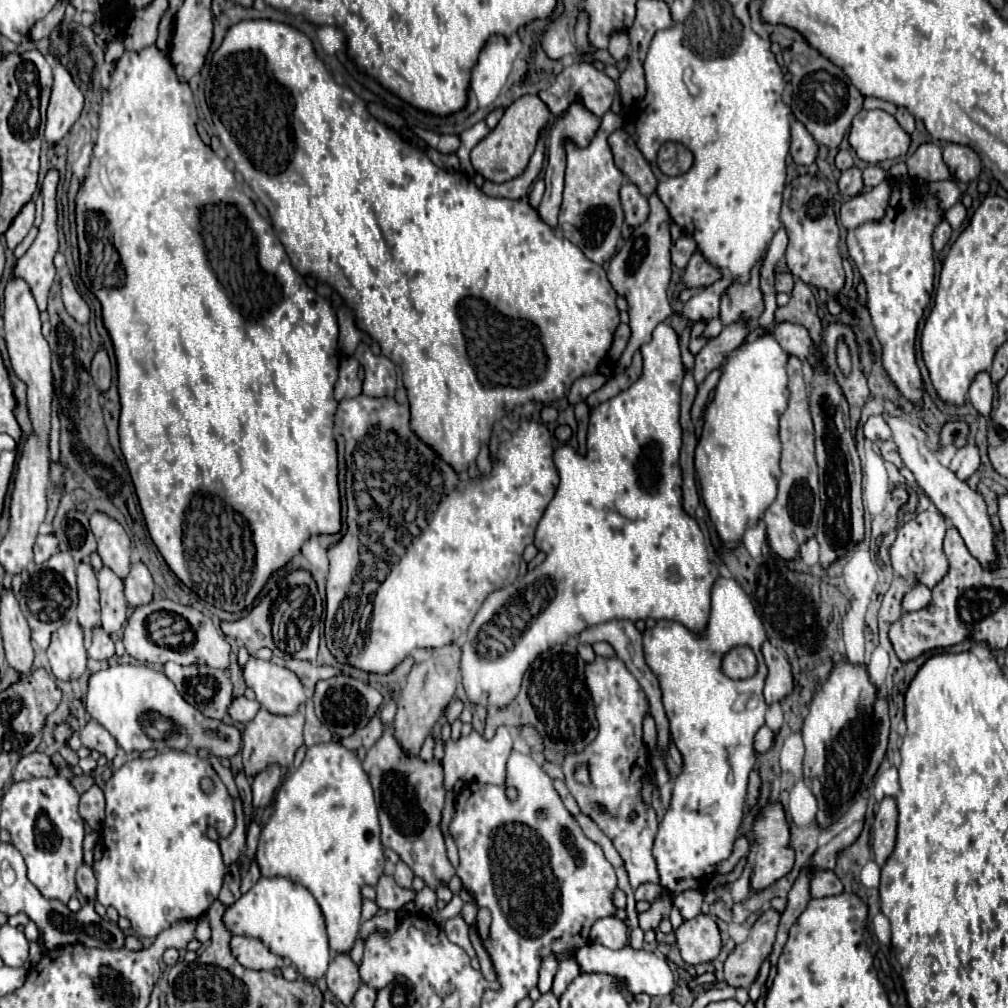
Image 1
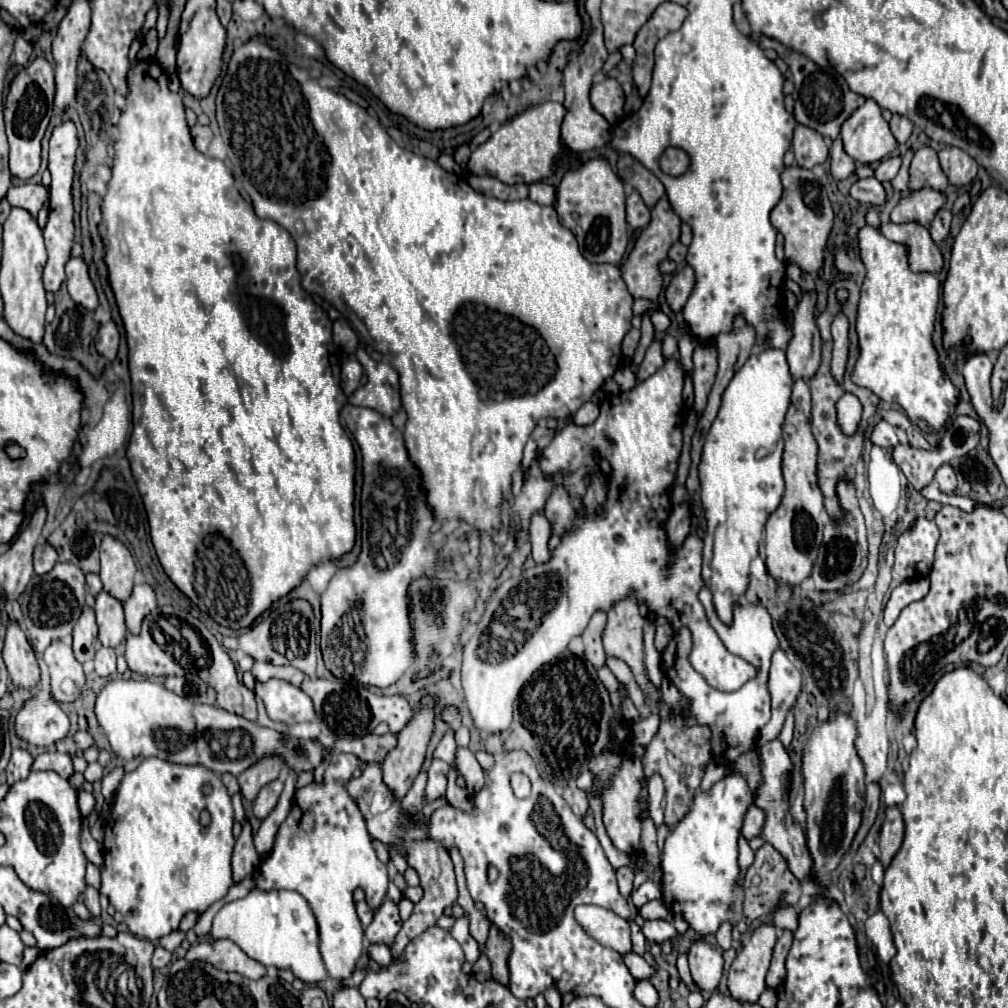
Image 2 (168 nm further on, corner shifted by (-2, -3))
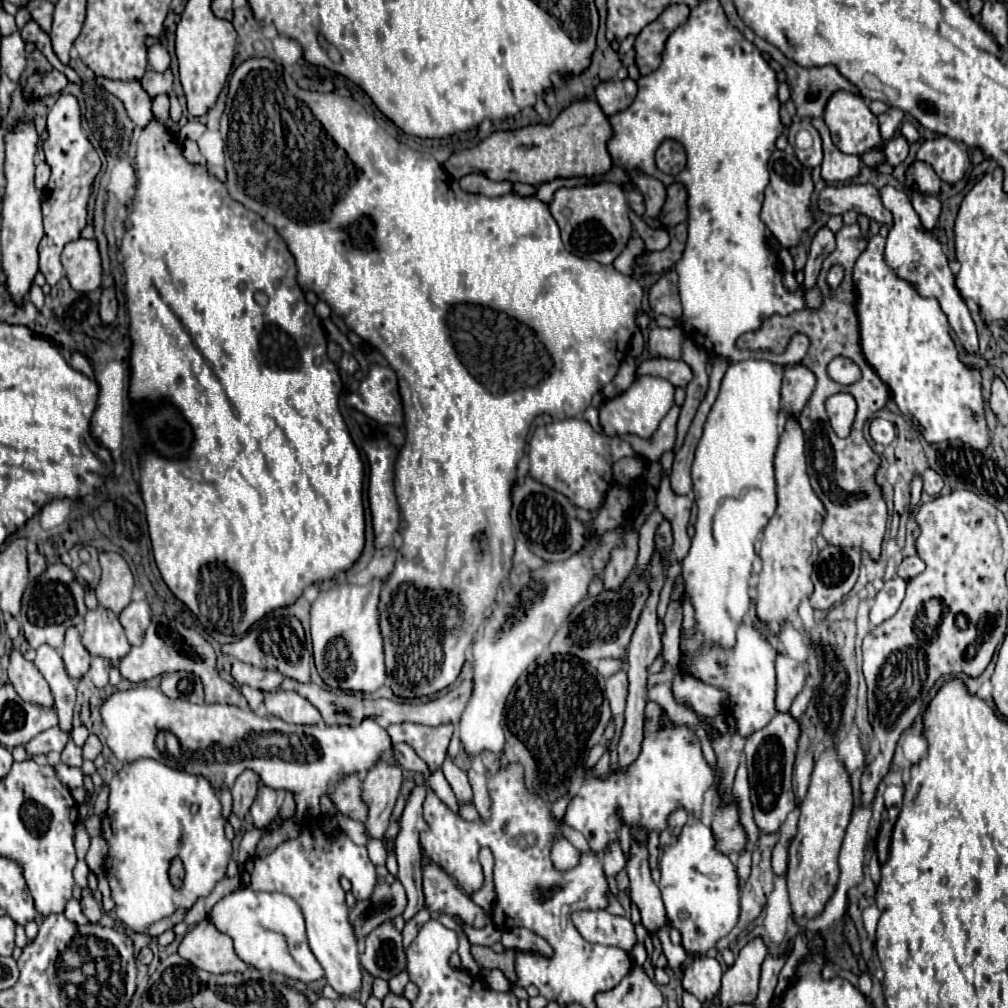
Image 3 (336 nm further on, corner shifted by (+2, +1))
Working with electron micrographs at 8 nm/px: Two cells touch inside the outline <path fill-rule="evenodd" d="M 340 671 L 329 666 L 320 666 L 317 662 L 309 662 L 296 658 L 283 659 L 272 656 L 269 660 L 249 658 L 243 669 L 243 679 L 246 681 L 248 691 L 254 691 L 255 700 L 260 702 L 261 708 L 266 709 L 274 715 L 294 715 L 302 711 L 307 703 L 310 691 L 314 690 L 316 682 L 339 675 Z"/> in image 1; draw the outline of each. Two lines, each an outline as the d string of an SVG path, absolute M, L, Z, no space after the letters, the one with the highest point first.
M251 655L243 676L248 691L256 693L253 698L260 702L261 708L274 715L294 715L307 703L308 691L298 676L286 667Z
M272 656L269 661L275 665L279 665L279 667L286 667L286 669L294 672L298 676L298 679L300 679L302 686L308 692L314 690L316 682L340 674L339 670L332 667L320 666L317 662L309 662L296 658L283 659L278 656Z

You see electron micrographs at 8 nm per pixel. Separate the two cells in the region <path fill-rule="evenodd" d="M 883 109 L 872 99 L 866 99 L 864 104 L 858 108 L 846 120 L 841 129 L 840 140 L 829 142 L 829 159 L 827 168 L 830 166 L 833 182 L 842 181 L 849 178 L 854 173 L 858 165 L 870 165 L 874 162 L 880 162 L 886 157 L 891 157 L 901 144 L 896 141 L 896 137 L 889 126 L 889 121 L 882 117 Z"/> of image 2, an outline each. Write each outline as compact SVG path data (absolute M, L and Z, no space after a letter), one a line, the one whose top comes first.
M866 99L864 104L858 108L846 120L841 129L840 141L844 145L844 150L848 153L858 165L870 165L874 162L880 162L886 157L891 157L901 144L896 141L896 137L889 126L889 121L882 117L883 109L872 99Z
M840 140L829 142L829 159L827 168L830 166L830 172L832 172L831 178L833 182L842 181L849 178L854 173L857 166L855 160L846 153L844 145Z

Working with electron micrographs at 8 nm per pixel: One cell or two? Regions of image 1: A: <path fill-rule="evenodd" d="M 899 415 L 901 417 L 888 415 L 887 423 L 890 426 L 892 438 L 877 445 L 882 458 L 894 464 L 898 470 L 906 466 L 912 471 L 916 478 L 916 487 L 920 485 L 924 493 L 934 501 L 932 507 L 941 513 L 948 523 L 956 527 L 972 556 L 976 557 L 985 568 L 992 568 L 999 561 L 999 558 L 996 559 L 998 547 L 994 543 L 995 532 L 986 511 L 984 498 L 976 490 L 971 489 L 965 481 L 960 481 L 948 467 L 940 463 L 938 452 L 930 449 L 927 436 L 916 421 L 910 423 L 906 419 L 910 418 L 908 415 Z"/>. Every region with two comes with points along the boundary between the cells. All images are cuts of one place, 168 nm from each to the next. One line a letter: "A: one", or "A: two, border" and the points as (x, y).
A: two, border (890, 438), (896, 445), (897, 452), (904, 466)

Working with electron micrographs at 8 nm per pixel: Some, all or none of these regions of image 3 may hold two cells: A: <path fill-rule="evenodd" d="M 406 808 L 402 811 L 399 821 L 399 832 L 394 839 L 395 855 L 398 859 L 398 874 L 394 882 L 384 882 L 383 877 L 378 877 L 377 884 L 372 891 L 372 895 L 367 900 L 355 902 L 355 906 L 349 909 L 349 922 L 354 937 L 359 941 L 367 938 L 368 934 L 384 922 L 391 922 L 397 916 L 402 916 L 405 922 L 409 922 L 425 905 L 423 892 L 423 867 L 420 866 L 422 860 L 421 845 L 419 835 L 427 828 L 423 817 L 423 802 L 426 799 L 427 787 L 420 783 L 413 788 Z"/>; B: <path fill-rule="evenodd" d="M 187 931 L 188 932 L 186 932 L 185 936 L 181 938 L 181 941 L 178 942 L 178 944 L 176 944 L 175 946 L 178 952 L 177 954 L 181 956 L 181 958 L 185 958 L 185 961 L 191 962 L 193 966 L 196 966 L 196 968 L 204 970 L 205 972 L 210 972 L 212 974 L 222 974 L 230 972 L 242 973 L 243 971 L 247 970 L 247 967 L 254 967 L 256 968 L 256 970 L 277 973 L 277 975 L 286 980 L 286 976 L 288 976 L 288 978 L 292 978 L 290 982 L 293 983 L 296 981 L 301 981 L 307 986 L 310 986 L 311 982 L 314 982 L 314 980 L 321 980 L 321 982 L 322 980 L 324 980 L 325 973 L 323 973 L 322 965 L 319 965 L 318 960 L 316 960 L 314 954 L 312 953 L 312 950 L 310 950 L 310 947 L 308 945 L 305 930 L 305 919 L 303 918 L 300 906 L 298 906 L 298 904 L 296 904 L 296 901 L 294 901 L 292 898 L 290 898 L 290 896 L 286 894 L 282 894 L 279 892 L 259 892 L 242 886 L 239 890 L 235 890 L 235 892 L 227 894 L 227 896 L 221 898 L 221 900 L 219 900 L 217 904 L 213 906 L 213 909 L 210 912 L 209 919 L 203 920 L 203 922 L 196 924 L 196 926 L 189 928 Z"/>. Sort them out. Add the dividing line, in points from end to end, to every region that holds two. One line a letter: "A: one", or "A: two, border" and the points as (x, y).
A: two, border (397, 877), (403, 885), (406, 895), (406, 905), (401, 914)
B: two, border (209, 918), (219, 931), (225, 933), (232, 940), (233, 951), (247, 966)

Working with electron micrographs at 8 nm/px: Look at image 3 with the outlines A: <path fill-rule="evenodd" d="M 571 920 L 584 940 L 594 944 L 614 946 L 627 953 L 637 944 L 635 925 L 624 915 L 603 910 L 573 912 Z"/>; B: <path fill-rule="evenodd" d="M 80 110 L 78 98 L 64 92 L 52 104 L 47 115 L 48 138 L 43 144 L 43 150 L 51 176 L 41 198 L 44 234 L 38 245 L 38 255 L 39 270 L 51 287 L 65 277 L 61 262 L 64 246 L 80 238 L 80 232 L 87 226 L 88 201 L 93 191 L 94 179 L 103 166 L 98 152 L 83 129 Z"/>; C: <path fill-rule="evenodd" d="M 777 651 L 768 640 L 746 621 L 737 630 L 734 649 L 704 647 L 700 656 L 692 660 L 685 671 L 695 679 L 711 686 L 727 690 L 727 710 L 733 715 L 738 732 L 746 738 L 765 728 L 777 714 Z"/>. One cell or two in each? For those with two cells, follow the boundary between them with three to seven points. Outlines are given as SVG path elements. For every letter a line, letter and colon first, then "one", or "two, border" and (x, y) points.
A: one
B: one
C: one

